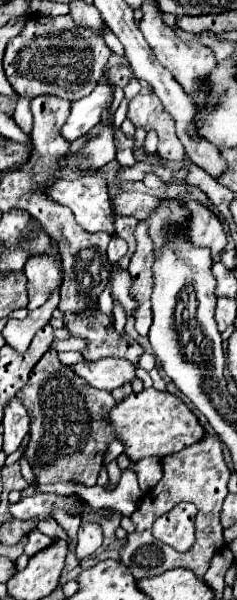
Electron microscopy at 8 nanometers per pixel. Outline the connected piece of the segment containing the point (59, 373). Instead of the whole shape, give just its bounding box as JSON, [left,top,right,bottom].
[17,351,117,487]

